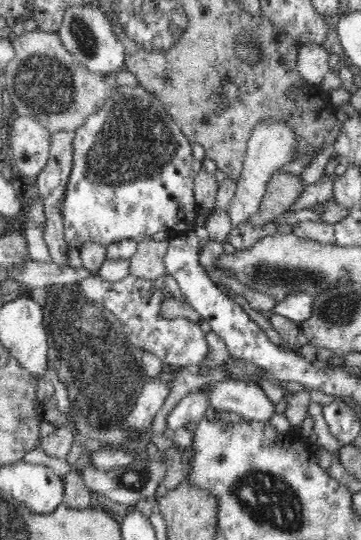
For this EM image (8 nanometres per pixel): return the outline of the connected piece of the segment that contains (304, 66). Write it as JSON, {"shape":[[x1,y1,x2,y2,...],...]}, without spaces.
{"shape":[[310,42,299,46,297,51,297,70,299,77,320,86,326,73,329,71,328,67,329,53,318,43]]}

